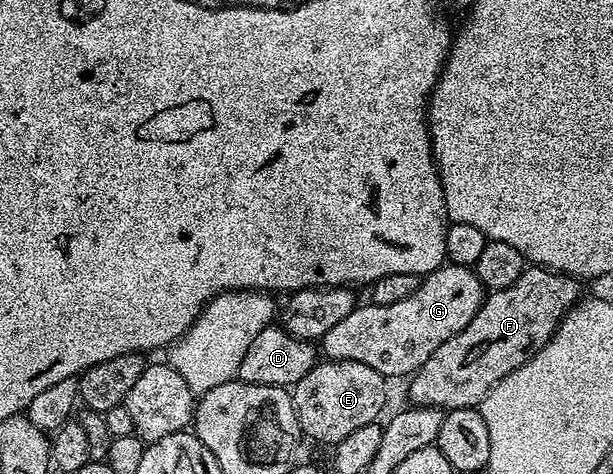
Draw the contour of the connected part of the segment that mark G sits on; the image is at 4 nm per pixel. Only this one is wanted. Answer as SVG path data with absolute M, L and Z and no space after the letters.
M442 265L434 272L423 275L417 290L402 300L391 302L385 306L357 305L356 309L350 312L350 316L338 320L338 324L334 324L334 328L330 328L330 332L324 334L322 339L323 357L328 360L358 360L362 364L366 364L366 368L374 368L374 372L384 375L388 380L400 378L403 374L411 376L416 373L418 367L426 364L426 360L430 360L430 356L434 356L436 349L442 348L442 344L446 344L446 340L450 340L450 336L462 332L462 328L466 328L466 324L470 324L470 320L474 320L485 297L485 288L478 280L473 267Z

